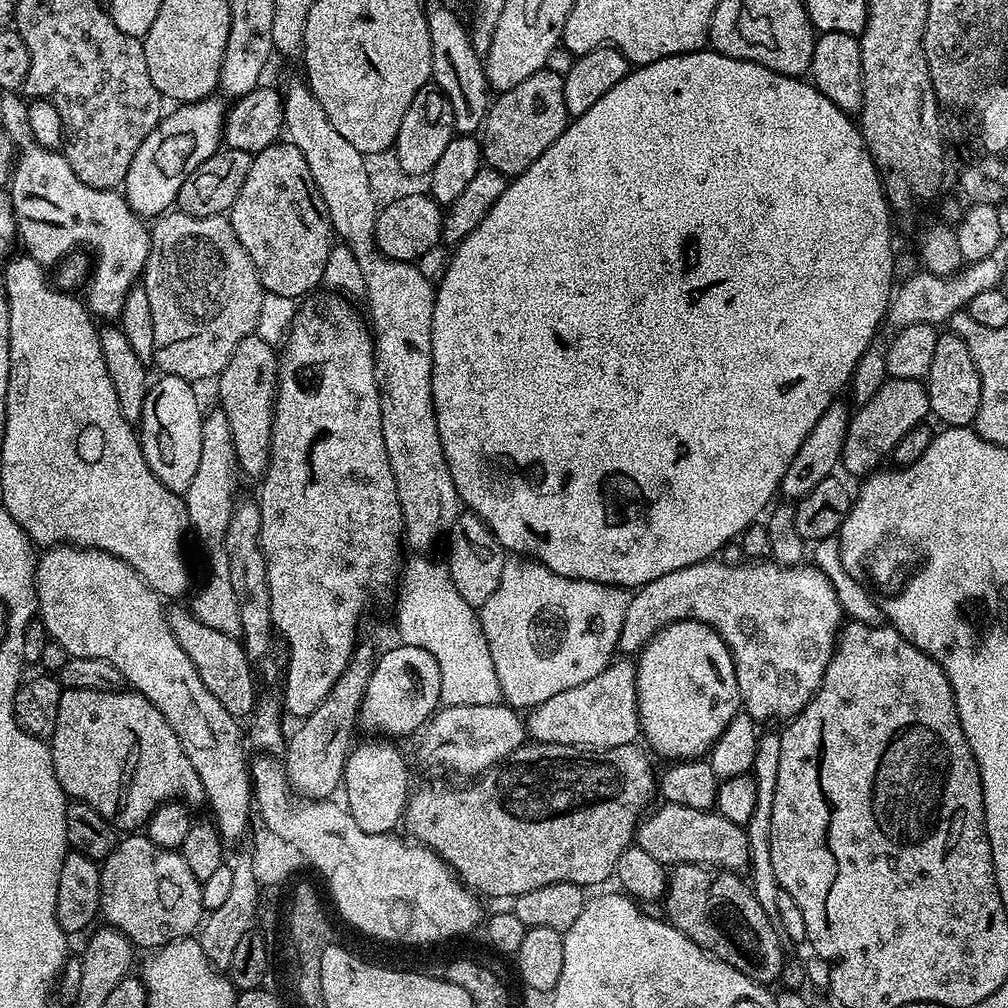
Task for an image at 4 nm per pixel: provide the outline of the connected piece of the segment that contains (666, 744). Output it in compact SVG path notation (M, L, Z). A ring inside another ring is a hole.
M679 620L667 624L654 633L652 639L640 649L635 667L640 732L643 739L648 739L647 747L652 747L658 755L665 756L665 761L703 757L741 707L732 655L725 646L724 639L708 624L697 620Z

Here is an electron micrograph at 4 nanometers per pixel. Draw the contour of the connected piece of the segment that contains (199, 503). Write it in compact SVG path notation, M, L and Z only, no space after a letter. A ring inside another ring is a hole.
M213 410L203 417L201 442L198 468L193 480L189 482L187 492L183 493L184 505L188 511L188 523L194 536L196 532L197 538L202 543L219 549L230 526L234 501L237 499L236 476L238 477L234 438L230 434L230 422L226 422L224 412Z

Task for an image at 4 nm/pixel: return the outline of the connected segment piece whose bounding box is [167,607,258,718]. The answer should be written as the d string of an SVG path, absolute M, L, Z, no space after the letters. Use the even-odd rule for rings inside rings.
M187 607L167 609L168 625L182 650L194 662L194 670L202 678L206 690L226 706L226 710L232 716L244 718L256 707L258 693L256 684L252 681L252 668L248 655L244 652L243 643L237 637L230 634L222 634L222 630L214 630L214 626L206 626L198 622ZM252 667L252 668L251 668Z

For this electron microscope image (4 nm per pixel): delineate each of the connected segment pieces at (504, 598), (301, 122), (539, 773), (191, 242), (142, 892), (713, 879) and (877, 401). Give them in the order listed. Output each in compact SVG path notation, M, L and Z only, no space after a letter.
M520 554L509 555L502 566L502 578L498 578L498 590L494 590L494 594L490 594L490 598L486 598L486 602L478 609L480 625L486 634L486 642L490 646L490 658L494 658L494 670L498 670L501 697L517 710L531 710L536 705L546 702L554 694L570 690L571 687L581 686L584 682L590 682L592 678L602 674L604 668L617 655L622 634L622 618L626 618L626 606L629 599L629 593L625 589L617 588L615 584L599 584L589 580L566 578L562 574L554 574L554 570L550 570L535 558L525 558Z
M303 79L292 80L288 84L288 89L283 89L282 99L284 102L284 126L283 131L286 133L287 139L298 150L302 150L302 158L306 158L306 166L310 166L310 174L314 178L314 182L318 186L318 190L322 194L322 202L326 202L326 210L330 214L330 222L332 223L332 231L354 255L358 266L362 266L362 274L364 275L364 291L366 293L366 301L368 300L368 308L372 311L372 320L370 316L370 331L374 337L374 347L376 350L376 384L380 387L380 413L382 414L382 438L386 442L386 454L390 462L390 470L394 474L394 482L396 483L396 493L398 494L398 502L400 503L400 515L402 517L402 532L406 537L406 544L412 550L428 550L432 543L445 534L451 533L452 523L455 522L458 513L461 511L462 505L460 497L456 495L456 487L452 481L452 475L448 469L446 462L446 454L442 450L442 442L438 434L438 422L436 421L436 411L434 410L434 402L432 401L432 315L434 314L434 302L436 301L436 293L434 291L433 281L428 281L422 273L416 269L415 263L406 260L392 260L388 256L383 256L376 247L376 206L373 195L370 194L369 183L366 180L364 156L354 150L354 146L350 146L350 142L346 142L346 138L342 138L342 134L338 134L338 130L334 130L334 126L330 126L330 118L326 118L326 110L322 110L322 106L318 102L318 98L314 98L312 89L308 87Z
M537 742L525 743L523 746L517 748L515 752L510 753L503 762L498 764L498 770L502 770L498 774L498 776L502 776L502 778L498 778L498 780L502 780L500 786L498 786L498 790L496 788L488 788L488 780L483 774L471 781L472 786L470 788L451 788L451 786L445 786L440 792L423 792L421 788L417 787L409 795L408 806L404 809L402 828L405 828L405 830L403 829L403 831L413 841L432 849L436 855L448 863L449 868L469 888L483 894L485 897L488 895L515 898L526 894L526 890L534 890L538 886L546 886L554 882L570 882L571 884L579 884L581 886L600 884L607 876L609 879L615 873L618 858L630 847L634 837L637 835L637 825L642 820L642 813L640 814L640 811L651 802L652 795L655 797L658 792L658 780L654 772L652 776L652 764L644 757L645 749L638 747L635 743L630 743L628 745L614 746L610 749L595 751L574 750L570 745L541 744Z
M179 210L169 211L161 215L155 221L156 225L150 228L150 243L148 246L148 261L144 263L142 273L142 287L146 290L150 298L150 315L154 317L154 350L152 351L152 364L160 367L159 370L166 376L177 376L189 382L196 380L208 380L219 377L221 370L230 362L230 354L234 354L234 346L242 342L242 338L253 335L258 322L258 314L262 314L262 298L265 296L264 287L260 284L260 279L256 273L254 262L250 262L250 254L238 242L238 238L232 229L231 219L227 215L219 216L187 216L186 213Z
M128 834L117 843L116 849L100 864L100 910L107 923L130 941L137 949L159 950L175 940L191 937L199 929L206 916L202 906L201 881L190 874L186 858L175 848L163 848L144 834Z
M679 864L671 869L668 877L668 891L662 901L663 911L669 924L694 941L706 952L718 957L722 962L734 966L755 984L769 986L780 976L784 968L784 952L780 949L781 933L772 924L765 910L759 905L747 879L735 871L725 871L720 867L705 867L703 864Z
M898 378L885 379L885 384L861 406L855 409L846 430L846 442L842 468L852 476L867 477L881 467L880 459L887 457L898 446L902 434L906 434L929 419L928 389L919 380Z

